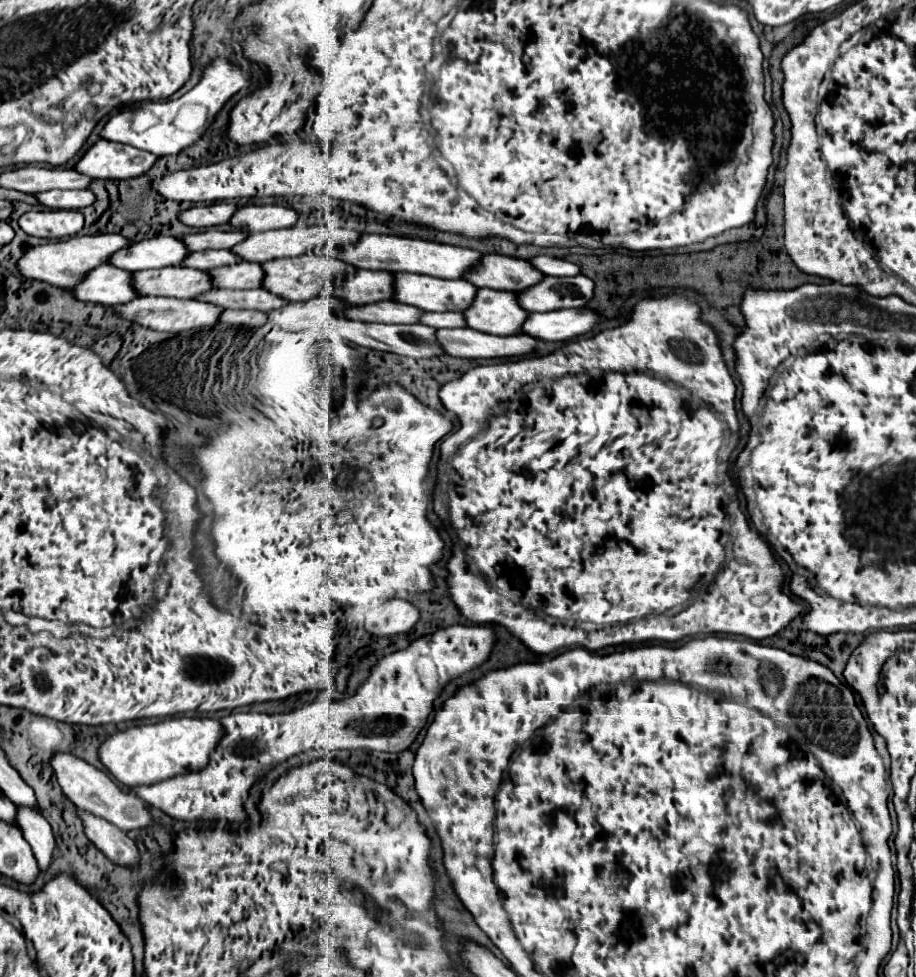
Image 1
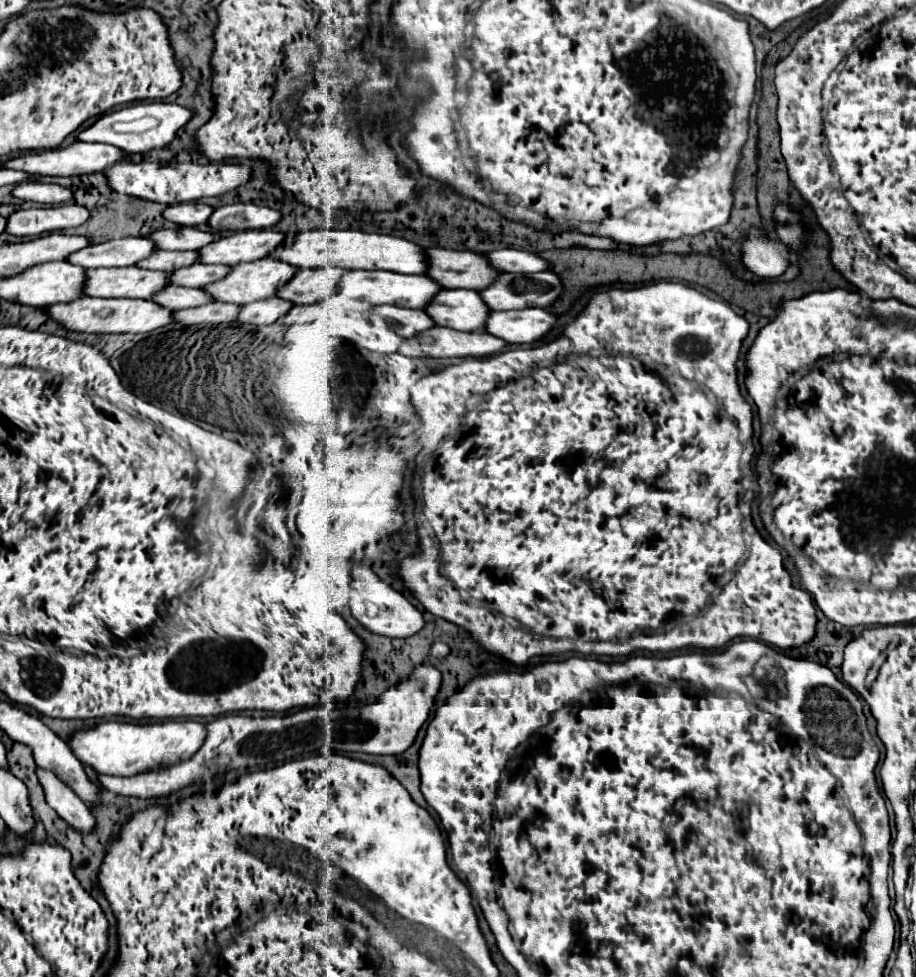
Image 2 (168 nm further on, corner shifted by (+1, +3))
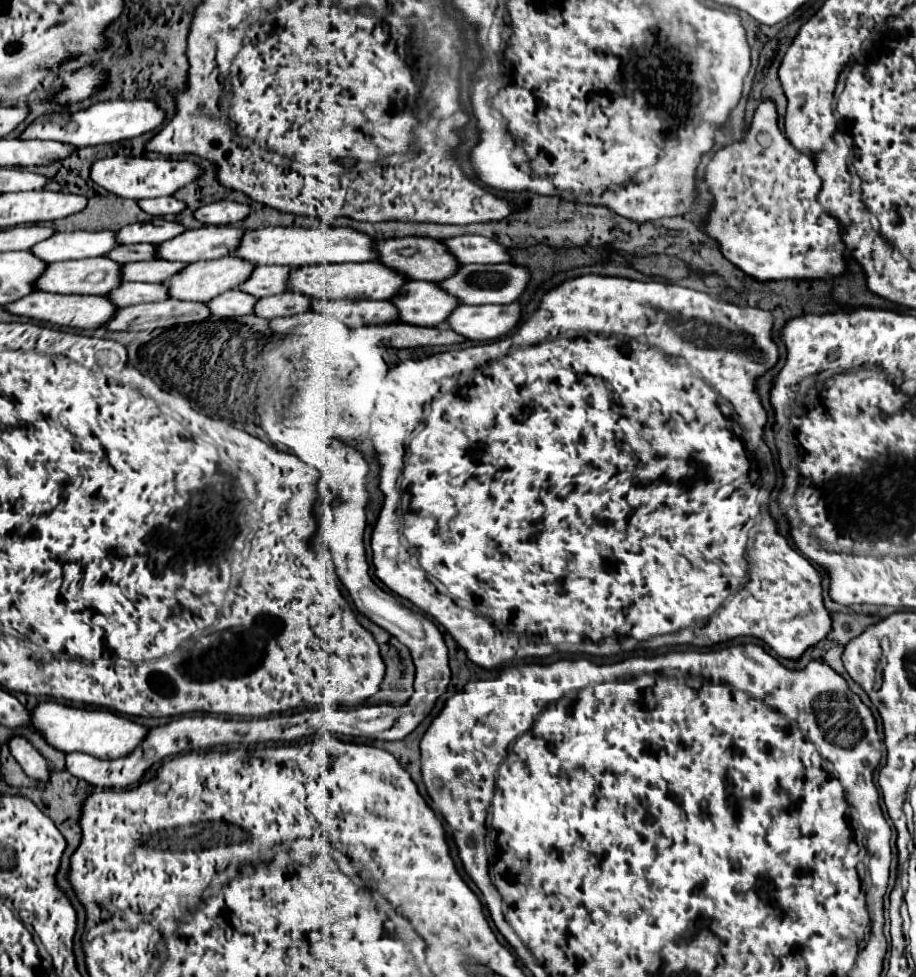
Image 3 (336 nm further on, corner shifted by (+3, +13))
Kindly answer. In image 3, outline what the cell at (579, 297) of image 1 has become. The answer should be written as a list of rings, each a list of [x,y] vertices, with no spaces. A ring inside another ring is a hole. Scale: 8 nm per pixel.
[[[500,263],[500,265],[460,265],[456,273],[444,281],[440,281],[440,289],[444,289],[448,295],[456,297],[462,305],[488,305],[488,303],[514,303],[526,289],[526,283],[530,279],[528,269],[512,265],[512,263]]]

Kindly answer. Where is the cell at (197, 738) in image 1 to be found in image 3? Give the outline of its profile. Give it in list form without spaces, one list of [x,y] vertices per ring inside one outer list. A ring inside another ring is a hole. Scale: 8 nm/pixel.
[[[40,701],[32,711],[32,725],[36,733],[54,749],[62,753],[88,753],[98,759],[116,759],[134,751],[134,747],[146,737],[148,729],[102,709],[76,709],[56,701]]]

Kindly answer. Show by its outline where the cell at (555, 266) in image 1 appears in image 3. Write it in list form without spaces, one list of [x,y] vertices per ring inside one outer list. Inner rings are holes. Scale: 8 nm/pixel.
[[[458,235],[442,239],[442,243],[458,263],[504,263],[510,259],[502,245],[480,235]]]

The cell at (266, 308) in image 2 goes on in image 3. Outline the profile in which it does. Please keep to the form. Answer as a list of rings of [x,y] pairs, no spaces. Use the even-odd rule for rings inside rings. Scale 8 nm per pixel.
[[[226,291],[224,295],[218,295],[216,299],[210,299],[204,305],[216,317],[240,317],[248,315],[256,301],[258,299],[252,295],[244,295],[240,291]]]

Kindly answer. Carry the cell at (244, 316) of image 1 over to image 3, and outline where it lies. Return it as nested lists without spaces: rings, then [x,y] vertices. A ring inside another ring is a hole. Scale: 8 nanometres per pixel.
[[[164,299],[156,303],[142,303],[122,307],[108,319],[108,331],[154,331],[172,325],[186,325],[204,321],[210,315],[204,303]]]

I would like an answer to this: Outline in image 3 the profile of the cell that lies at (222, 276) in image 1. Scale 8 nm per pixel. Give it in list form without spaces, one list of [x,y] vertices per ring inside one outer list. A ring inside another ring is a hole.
[[[160,259],[126,263],[124,265],[124,281],[144,281],[144,283],[164,283],[168,277],[178,273],[186,263],[168,263]]]

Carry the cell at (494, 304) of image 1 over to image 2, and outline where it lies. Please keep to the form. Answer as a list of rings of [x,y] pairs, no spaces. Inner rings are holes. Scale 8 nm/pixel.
[[[446,289],[426,307],[426,313],[440,327],[450,327],[458,331],[484,331],[486,317],[490,309],[482,305],[478,291],[470,289]]]

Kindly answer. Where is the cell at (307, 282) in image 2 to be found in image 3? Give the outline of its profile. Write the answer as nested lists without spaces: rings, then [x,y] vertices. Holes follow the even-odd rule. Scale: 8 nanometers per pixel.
[[[256,267],[252,275],[236,287],[238,291],[244,291],[248,295],[268,297],[286,291],[286,279],[292,267]]]

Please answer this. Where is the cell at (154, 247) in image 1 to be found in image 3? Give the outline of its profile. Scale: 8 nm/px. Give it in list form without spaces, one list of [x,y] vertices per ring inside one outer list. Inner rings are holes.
[[[72,231],[72,233],[56,233],[32,247],[32,255],[38,259],[44,259],[44,263],[52,261],[68,261],[68,257],[74,259],[86,259],[86,257],[100,257],[116,247],[116,233],[112,231]]]

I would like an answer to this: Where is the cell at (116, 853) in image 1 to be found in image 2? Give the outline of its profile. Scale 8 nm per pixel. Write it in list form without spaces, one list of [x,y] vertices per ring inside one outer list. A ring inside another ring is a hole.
[[[38,769],[38,779],[44,787],[48,805],[54,811],[58,811],[58,815],[72,829],[78,829],[80,833],[90,833],[96,827],[96,817],[94,817],[92,809],[84,801],[80,801],[78,795],[74,791],[70,791],[70,787],[62,785],[62,781],[56,775]]]

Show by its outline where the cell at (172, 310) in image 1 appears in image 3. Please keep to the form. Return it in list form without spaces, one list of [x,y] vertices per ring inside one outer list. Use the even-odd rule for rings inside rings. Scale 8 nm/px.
[[[32,291],[32,295],[26,295],[18,301],[4,305],[4,311],[18,315],[18,317],[48,321],[48,323],[54,323],[60,327],[96,329],[96,327],[104,327],[104,323],[114,315],[116,307],[106,297],[100,297],[100,295],[54,295],[54,293]]]

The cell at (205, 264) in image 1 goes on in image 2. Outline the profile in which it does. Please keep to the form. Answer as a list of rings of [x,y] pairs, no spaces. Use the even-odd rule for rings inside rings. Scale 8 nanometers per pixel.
[[[156,251],[136,266],[154,271],[176,271],[182,265],[198,263],[198,251]]]

